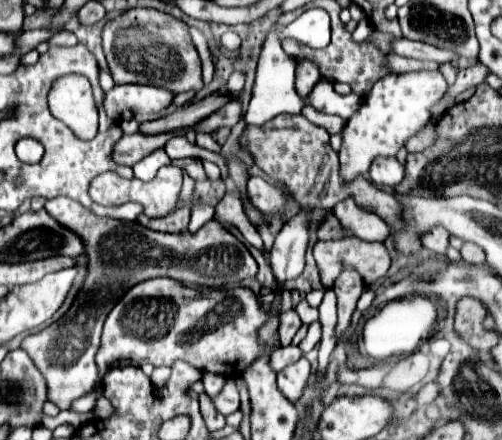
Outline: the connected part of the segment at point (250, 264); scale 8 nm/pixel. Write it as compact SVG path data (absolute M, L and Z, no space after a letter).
M68 197L46 201L44 209L66 229L76 233L84 243L88 259L88 275L70 309L50 327L28 335L22 349L32 357L34 365L46 379L48 399L58 409L68 409L70 403L90 393L98 383L94 355L100 347L100 333L106 315L116 301L122 299L128 287L150 277L172 277L188 285L226 287L238 285L246 277L256 277L258 265L244 243L240 243L216 219L204 223L196 233L160 233L142 227L138 221L118 221L98 217Z

